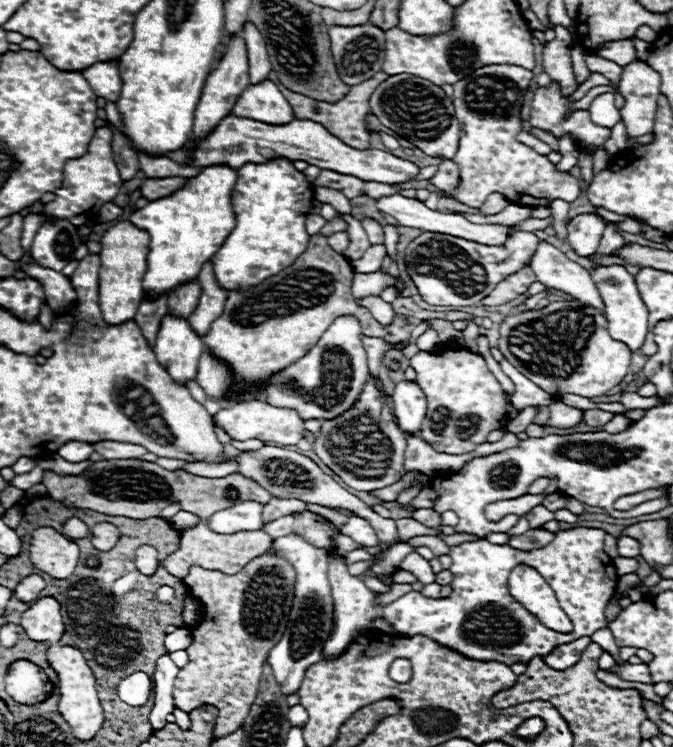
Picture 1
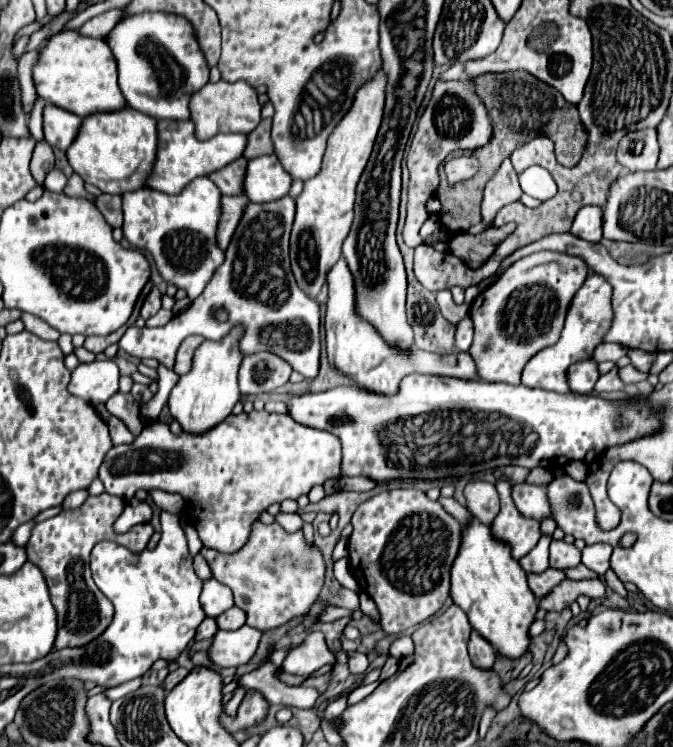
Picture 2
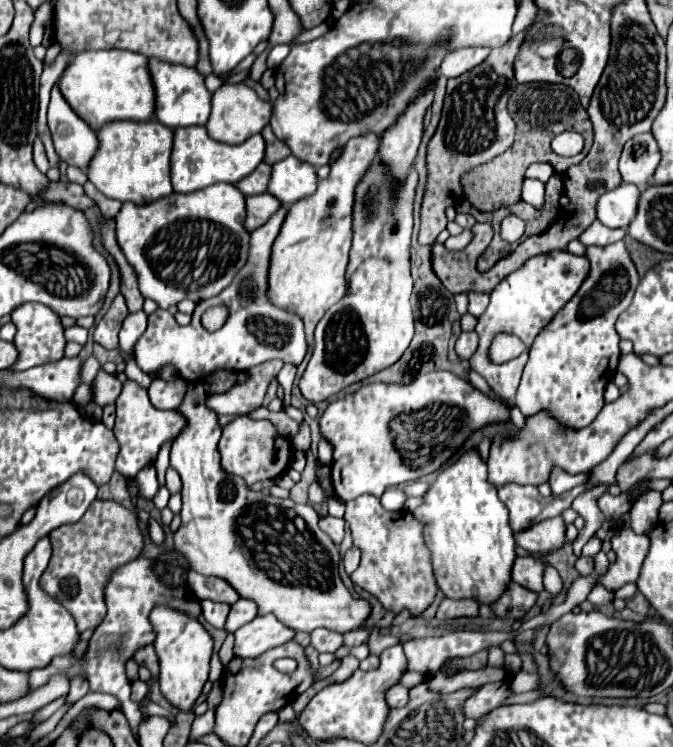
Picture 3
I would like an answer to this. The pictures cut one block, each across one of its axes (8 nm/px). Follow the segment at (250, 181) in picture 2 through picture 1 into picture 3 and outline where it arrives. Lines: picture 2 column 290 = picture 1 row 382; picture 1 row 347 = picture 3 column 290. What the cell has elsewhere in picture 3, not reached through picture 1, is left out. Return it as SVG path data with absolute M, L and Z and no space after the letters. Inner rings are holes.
M288 156L274 164L268 192L282 200L284 206L290 206L306 196L312 196L318 188L318 182L320 180L312 164L306 164L296 156Z

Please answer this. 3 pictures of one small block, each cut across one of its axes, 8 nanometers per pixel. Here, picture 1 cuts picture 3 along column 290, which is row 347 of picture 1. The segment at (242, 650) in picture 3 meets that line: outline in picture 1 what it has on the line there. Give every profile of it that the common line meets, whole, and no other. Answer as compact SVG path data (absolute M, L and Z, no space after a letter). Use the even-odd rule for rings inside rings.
M612 264L612 266L598 266L590 270L590 276L600 290L600 296L604 300L604 316L608 320L608 330L614 340L624 342L632 352L638 350L648 334L648 310L640 298L640 292L636 288L634 276L626 270L622 264Z

